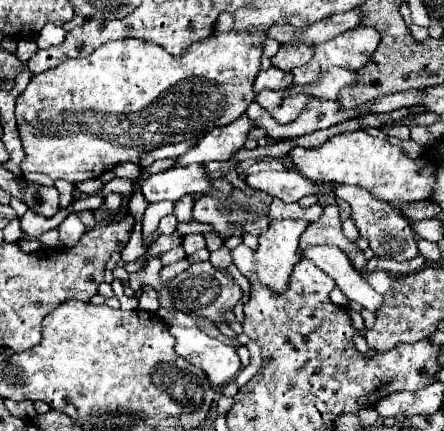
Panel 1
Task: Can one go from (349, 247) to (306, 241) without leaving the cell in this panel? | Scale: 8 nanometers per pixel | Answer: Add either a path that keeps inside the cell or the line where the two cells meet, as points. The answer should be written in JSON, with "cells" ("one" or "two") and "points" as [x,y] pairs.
{"cells":"one","points":[[342,242]]}

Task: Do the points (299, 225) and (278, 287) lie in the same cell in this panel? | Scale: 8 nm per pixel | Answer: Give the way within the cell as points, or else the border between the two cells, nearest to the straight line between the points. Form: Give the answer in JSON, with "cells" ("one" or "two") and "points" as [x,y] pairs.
{"cells":"one","points":[[284,256]]}

